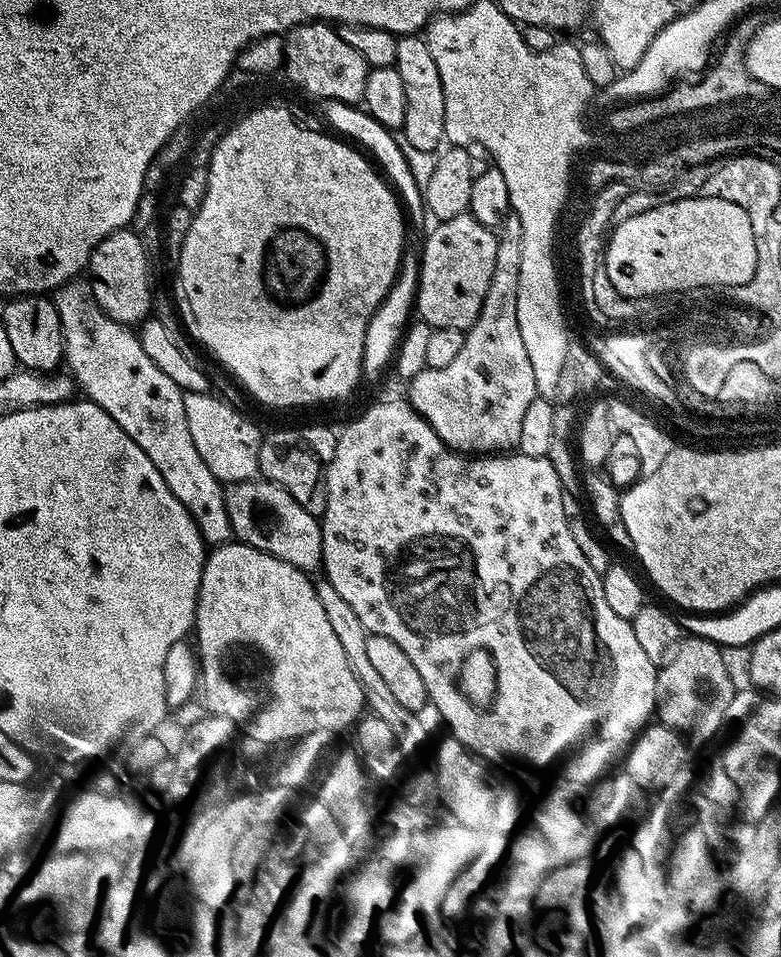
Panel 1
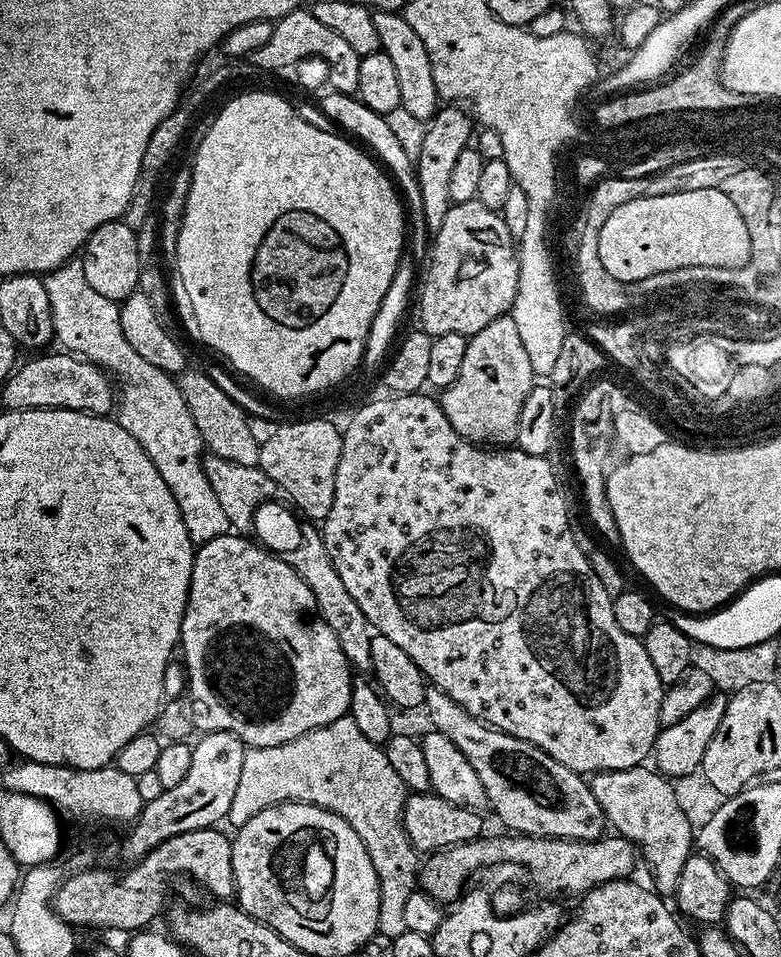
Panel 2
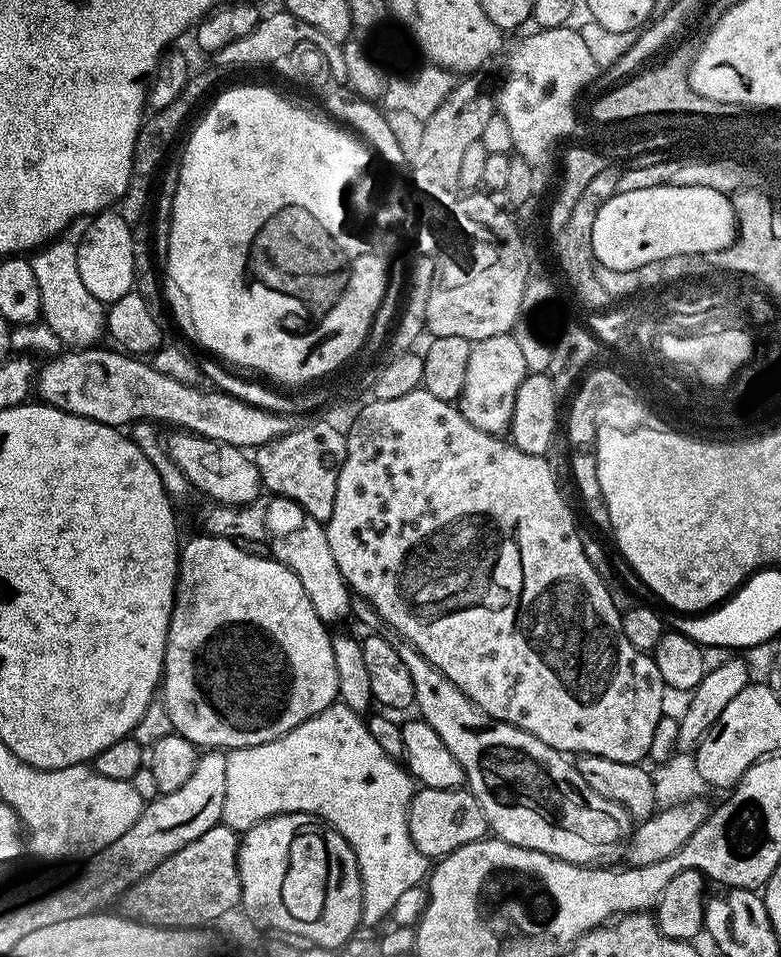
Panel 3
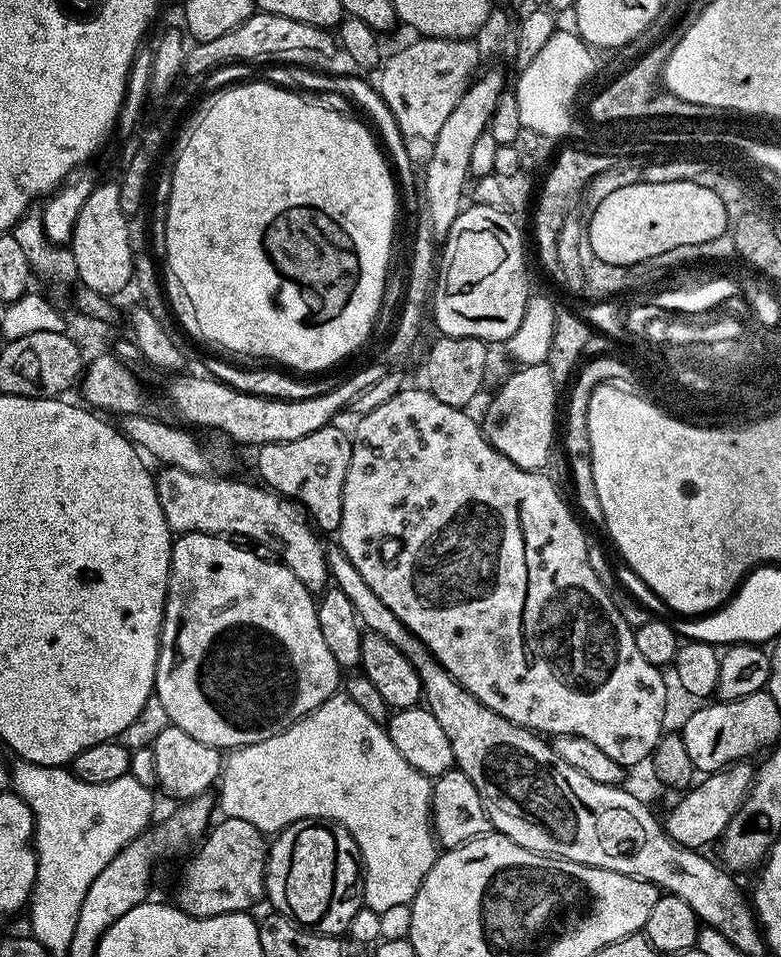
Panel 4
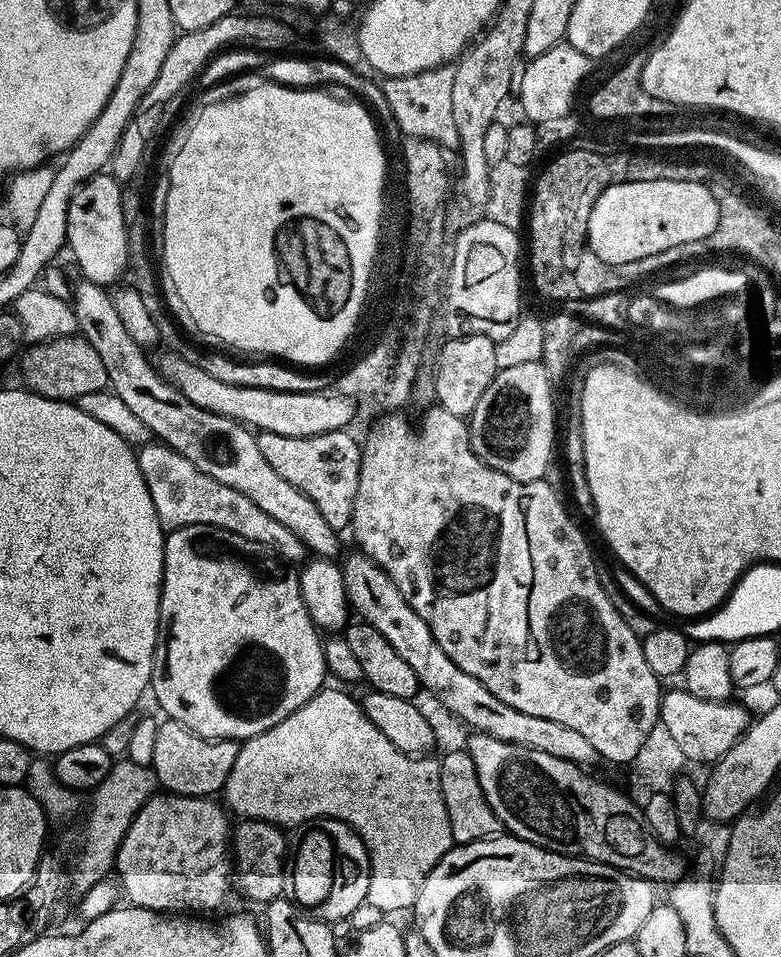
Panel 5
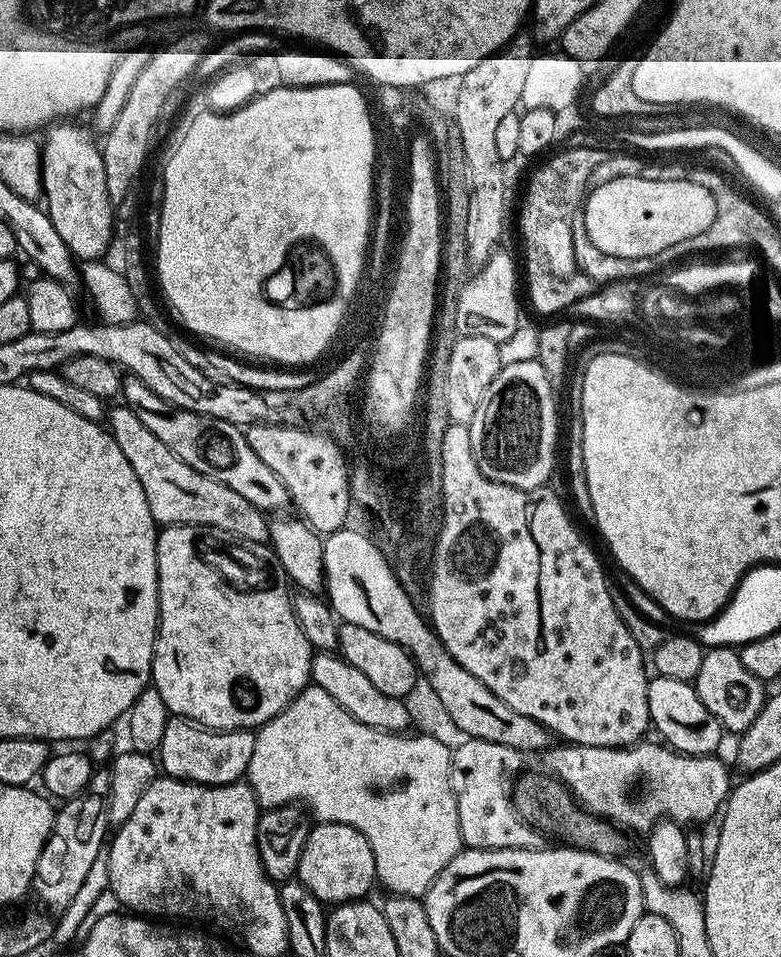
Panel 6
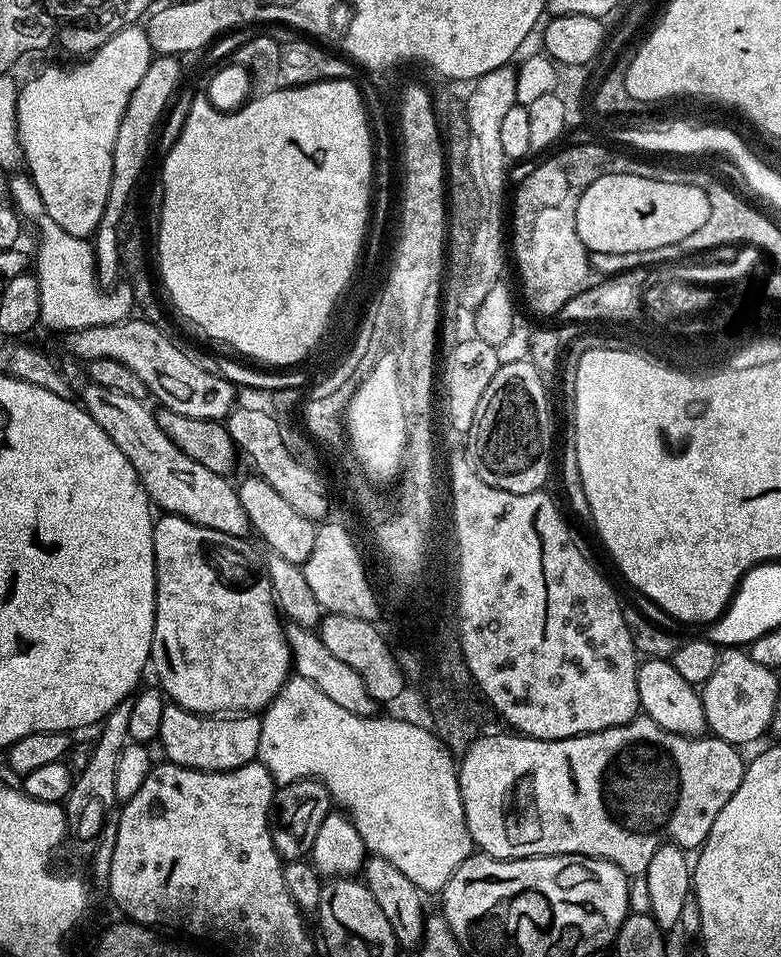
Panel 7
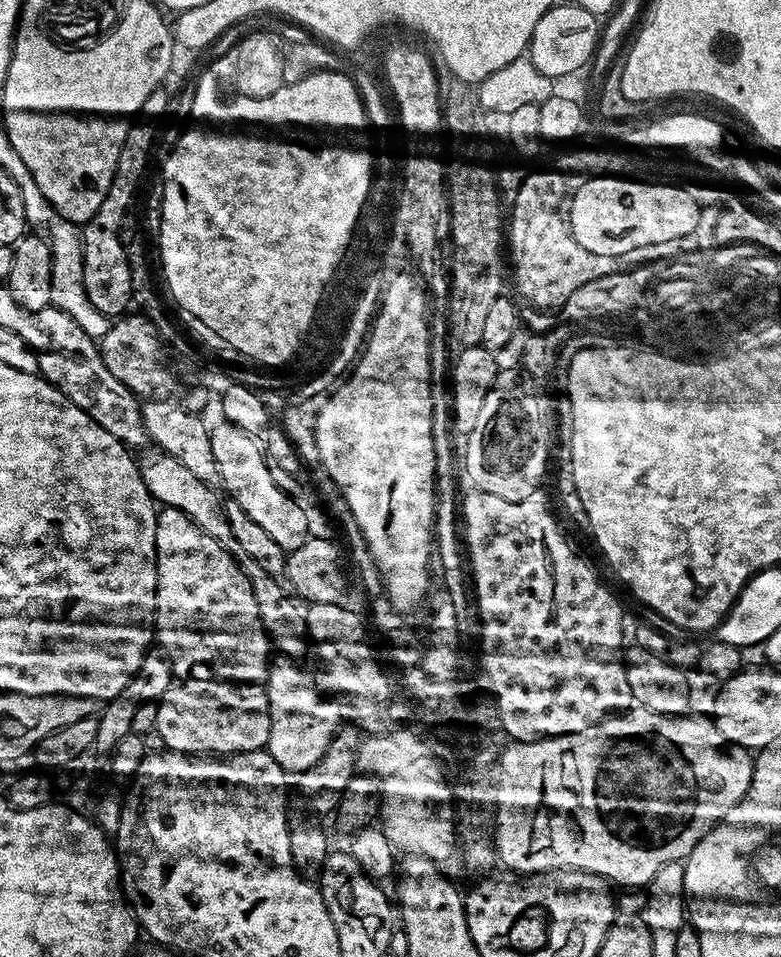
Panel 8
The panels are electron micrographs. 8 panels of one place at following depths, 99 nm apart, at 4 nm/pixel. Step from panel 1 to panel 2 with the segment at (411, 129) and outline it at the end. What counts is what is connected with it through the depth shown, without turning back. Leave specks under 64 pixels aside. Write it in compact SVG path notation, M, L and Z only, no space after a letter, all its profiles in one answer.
M376 10L372 12L372 17L374 30L378 30L380 51L386 54L386 58L390 58L394 66L394 75L398 77L398 91L402 94L400 106L414 114L414 118L421 122L431 120L438 111L441 99L434 86L434 70L430 70L430 54L426 54L426 46L422 43L422 38L418 38L414 26L410 26L410 22L406 22L406 18L399 11Z

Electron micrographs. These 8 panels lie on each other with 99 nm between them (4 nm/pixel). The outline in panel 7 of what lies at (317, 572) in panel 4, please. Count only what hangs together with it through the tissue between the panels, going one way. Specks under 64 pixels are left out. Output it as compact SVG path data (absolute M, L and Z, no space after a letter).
M91 382L81 386L78 400L90 418L110 434L114 446L130 458L130 466L134 466L142 486L148 491L149 501L157 509L210 530L222 530L222 534L247 537L252 532L252 523L242 506L239 491L230 482L232 480L182 454L182 450L166 438L158 426L155 411L151 407L148 409L145 401L130 398L130 394L118 394L118 390L106 390L106 386Z

